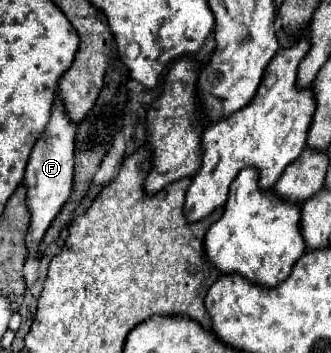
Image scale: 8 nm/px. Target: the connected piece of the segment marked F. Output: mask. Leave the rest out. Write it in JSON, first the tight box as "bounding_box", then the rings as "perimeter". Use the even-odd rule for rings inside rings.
{"bounding_box":[24,100,76,260],"perimeter":[[[56,100],[52,108],[52,116],[48,122],[48,128],[44,136],[40,136],[38,144],[34,146],[28,166],[26,166],[26,176],[24,176],[24,186],[26,186],[26,206],[30,210],[30,226],[24,238],[26,244],[26,260],[38,258],[38,246],[40,240],[44,238],[44,232],[48,230],[50,222],[54,216],[60,212],[64,202],[70,196],[72,190],[72,168],[74,168],[74,132],[76,126],[68,120],[68,116],[62,110],[60,100]]]}

